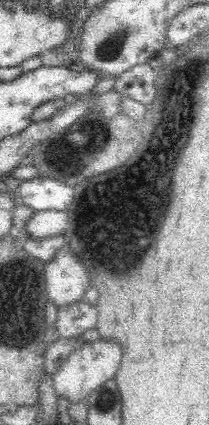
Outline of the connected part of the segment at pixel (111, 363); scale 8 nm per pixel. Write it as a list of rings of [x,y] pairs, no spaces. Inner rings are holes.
[[[97,339],[94,342],[83,343],[51,376],[52,386],[58,398],[65,397],[69,403],[77,403],[80,399],[101,387],[106,381],[114,379],[118,365],[121,363],[121,346],[116,341]]]

